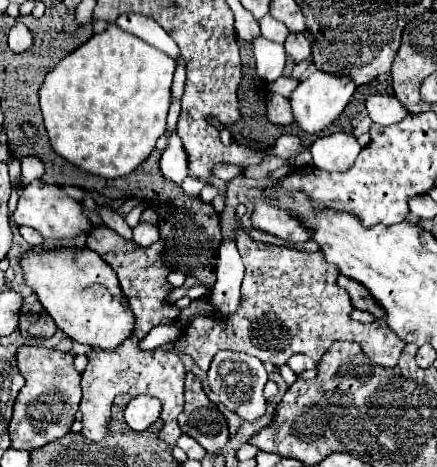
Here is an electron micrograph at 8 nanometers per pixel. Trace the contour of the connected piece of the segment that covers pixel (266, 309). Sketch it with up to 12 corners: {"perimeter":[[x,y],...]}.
{"perimeter":[[254,240],[234,314],[174,342],[208,370],[220,350],[282,366],[336,340],[394,366],[406,342],[356,322],[322,250]]}

